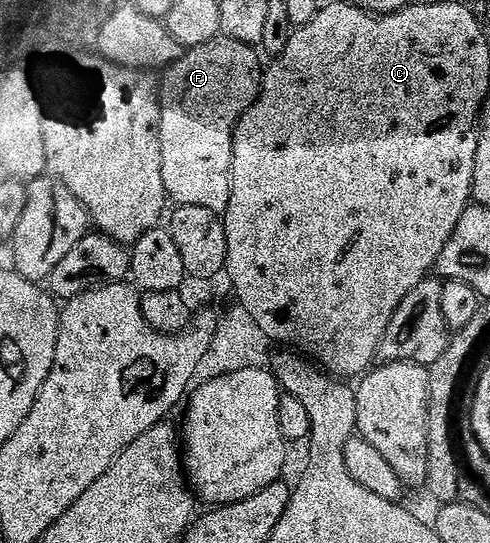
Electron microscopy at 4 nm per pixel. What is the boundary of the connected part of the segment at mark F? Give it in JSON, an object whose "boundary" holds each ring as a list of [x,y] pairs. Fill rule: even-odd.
{"boundary":[[[221,35],[202,46],[187,48],[179,61],[165,70],[160,81],[160,147],[166,195],[175,206],[208,207],[208,211],[225,214],[230,202],[234,129],[246,110],[253,107],[262,87],[264,65],[258,62],[258,55],[260,53],[255,46]]]}

